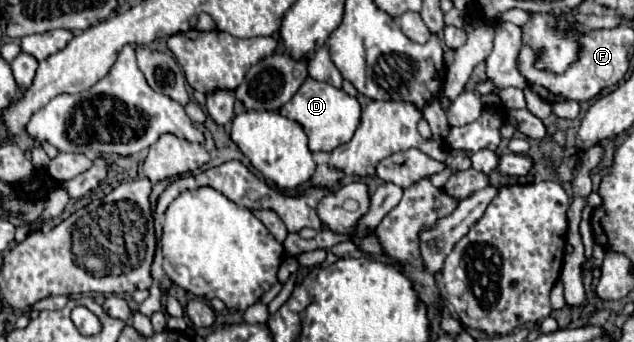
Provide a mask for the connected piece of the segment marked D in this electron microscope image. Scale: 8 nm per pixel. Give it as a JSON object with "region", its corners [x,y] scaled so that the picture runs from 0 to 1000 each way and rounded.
{"region":[[[483,228],[479,246],[473,251],[473,263],[461,281],[457,298],[451,298],[442,316],[442,333],[448,333],[451,345],[470,357],[476,368],[476,380],[486,398],[486,433],[492,444],[524,444],[527,433],[533,433],[536,421],[549,415],[565,363],[568,363],[568,304],[562,287],[549,281],[543,263],[527,257],[517,240],[502,240],[495,228]]]}

